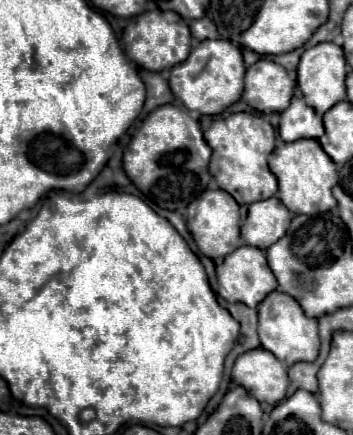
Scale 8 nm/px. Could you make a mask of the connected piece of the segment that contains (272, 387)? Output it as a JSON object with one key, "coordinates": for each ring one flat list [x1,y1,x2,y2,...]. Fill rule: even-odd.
{"coordinates":[[254,348,236,358,232,378,236,384,244,386,252,396,256,396,256,400,274,406,286,396,286,370,288,366,282,360,276,360,272,352]]}

